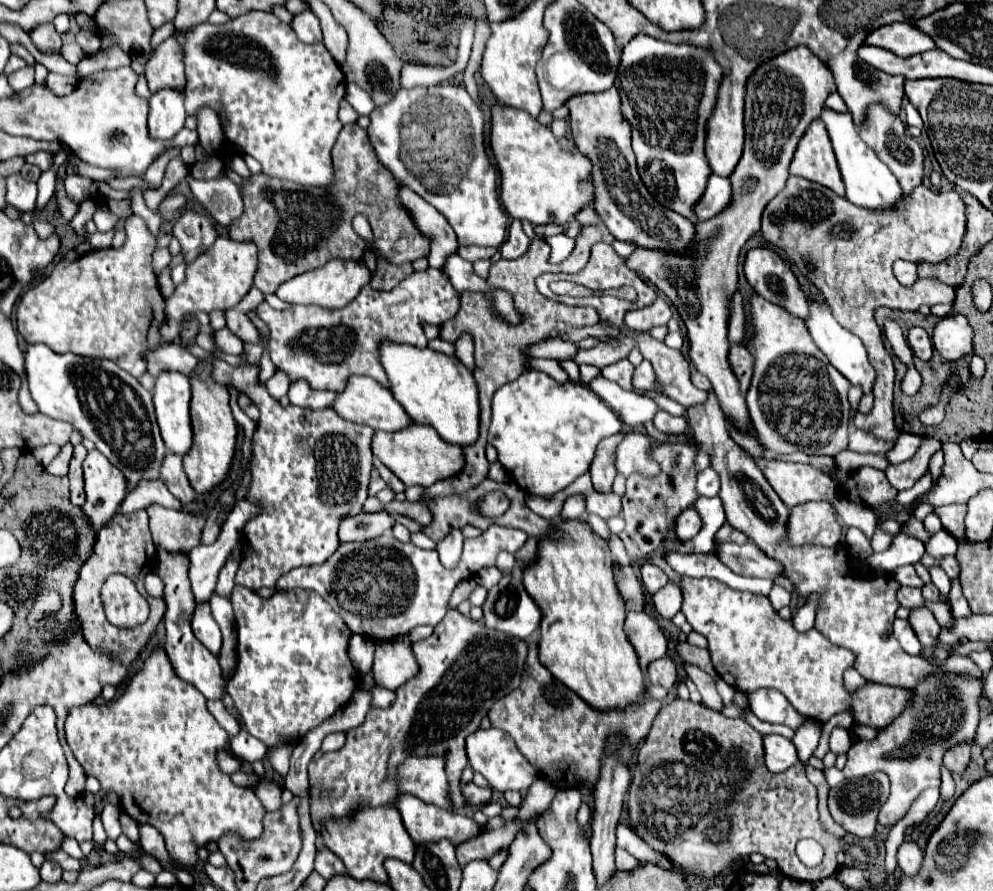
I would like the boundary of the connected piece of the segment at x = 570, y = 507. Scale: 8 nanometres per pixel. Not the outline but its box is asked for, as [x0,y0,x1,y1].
[562,496,586,520]

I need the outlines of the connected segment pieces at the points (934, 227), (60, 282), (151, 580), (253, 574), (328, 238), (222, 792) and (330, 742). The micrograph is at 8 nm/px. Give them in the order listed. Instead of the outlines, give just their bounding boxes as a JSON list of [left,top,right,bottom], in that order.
[[762,176,966,442],[16,214,168,378],[146,572,162,598],[180,322,374,590],[230,124,430,294],[66,642,266,868],[322,732,346,752]]

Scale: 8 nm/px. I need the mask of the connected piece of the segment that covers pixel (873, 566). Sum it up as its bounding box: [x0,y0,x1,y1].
[866,534,926,574]

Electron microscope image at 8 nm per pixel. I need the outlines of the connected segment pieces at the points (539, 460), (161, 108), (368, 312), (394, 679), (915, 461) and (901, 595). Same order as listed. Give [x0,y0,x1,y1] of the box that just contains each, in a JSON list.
[[488,370,622,498],[148,88,184,140],[256,268,460,390],[372,636,418,690],[886,437,941,490],[898,586,924,608]]

